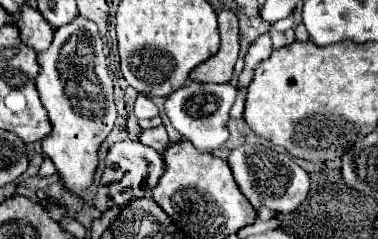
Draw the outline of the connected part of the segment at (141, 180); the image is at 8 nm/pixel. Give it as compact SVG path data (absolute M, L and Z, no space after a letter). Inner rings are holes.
M119 141L107 153L107 163L105 163L99 191L97 191L93 205L99 211L105 211L107 207L123 205L123 203L137 199L137 197L151 197L163 171L165 171L163 157L155 149L151 149L139 141Z

